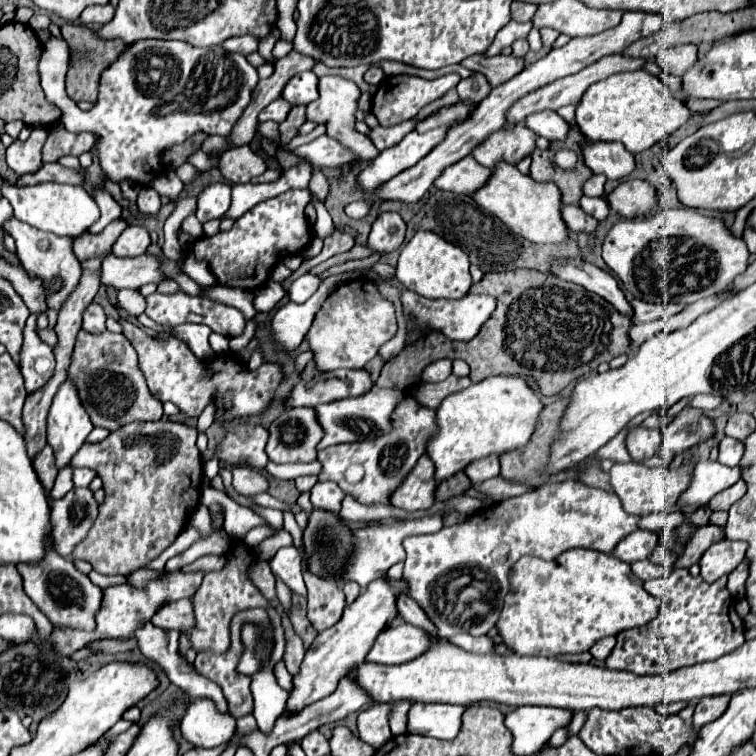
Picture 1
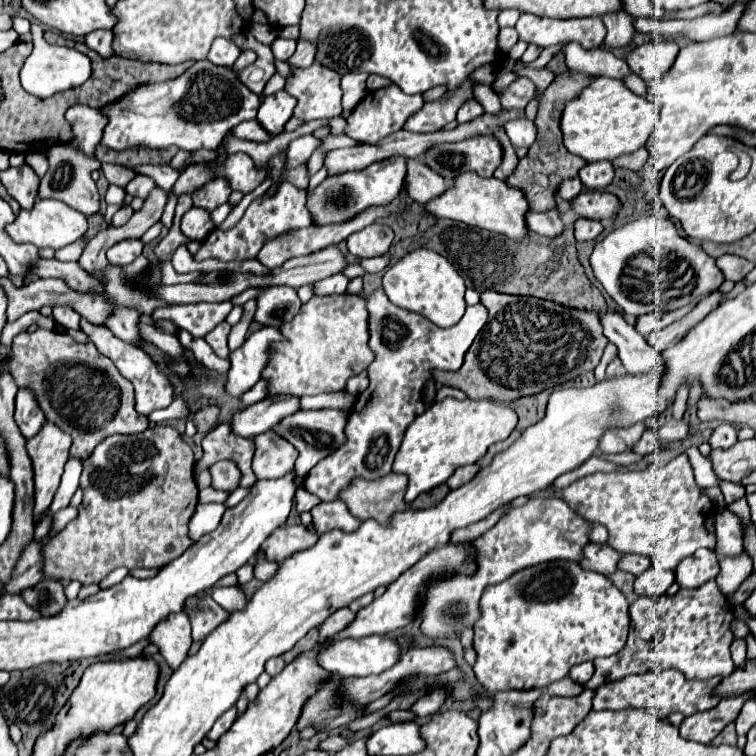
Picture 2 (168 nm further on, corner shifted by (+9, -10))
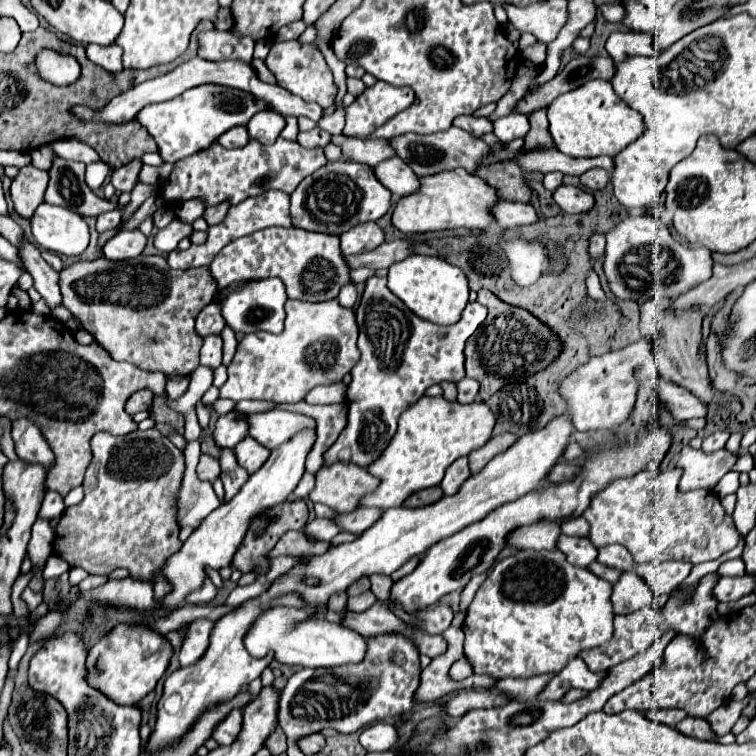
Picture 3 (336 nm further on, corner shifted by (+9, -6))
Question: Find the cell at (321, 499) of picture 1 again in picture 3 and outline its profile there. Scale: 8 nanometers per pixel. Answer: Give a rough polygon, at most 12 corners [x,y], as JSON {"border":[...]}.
{"border":[[357,508],[337,514],[335,522],[345,532],[361,534],[371,528],[383,510]]}

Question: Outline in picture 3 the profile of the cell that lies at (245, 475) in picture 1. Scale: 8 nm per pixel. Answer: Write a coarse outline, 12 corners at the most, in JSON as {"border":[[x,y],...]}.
{"border":[[201,454],[197,478],[215,482],[221,468],[219,460]]}

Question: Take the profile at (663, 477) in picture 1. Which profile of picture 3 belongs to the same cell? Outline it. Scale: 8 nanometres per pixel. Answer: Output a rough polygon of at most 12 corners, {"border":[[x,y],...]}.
{"border":[[643,470],[583,518],[635,562],[701,564],[741,536],[711,490]]}

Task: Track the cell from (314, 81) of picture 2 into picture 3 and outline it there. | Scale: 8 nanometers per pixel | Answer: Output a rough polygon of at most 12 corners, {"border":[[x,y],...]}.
{"border":[[275,40],[279,86],[329,108],[337,86],[315,44]]}

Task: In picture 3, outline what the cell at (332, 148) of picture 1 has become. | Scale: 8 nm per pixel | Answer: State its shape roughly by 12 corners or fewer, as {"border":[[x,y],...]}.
{"border":[[343,134],[331,142],[343,146],[343,158],[379,164],[393,156],[387,140],[355,140]]}

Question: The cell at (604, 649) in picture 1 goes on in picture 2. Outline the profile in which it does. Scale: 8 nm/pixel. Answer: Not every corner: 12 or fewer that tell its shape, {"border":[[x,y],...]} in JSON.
{"border":[[581,662],[571,668],[569,676],[579,684],[593,676],[593,662]]}

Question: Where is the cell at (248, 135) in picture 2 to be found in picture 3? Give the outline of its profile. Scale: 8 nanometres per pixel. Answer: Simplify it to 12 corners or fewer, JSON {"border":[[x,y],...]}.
{"border":[[245,126],[231,128],[217,138],[223,148],[241,148],[249,142]]}

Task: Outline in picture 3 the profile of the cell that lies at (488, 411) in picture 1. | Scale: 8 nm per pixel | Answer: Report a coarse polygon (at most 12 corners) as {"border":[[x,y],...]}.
{"border":[[423,396],[365,468],[361,508],[401,506],[491,438],[481,402]]}

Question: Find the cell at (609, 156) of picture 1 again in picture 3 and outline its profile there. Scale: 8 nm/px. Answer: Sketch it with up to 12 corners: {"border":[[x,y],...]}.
{"border":[[589,170],[579,180],[591,192],[603,190],[609,172]]}

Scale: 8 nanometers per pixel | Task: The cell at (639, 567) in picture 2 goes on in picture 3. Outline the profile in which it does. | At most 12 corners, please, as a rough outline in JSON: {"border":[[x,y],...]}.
{"border":[[617,544],[599,548],[597,562],[629,572],[635,564]]}

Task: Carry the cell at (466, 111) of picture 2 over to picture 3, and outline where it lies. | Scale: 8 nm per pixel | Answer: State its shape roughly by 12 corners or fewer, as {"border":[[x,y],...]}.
{"border":[[459,116],[453,126],[475,138],[491,132],[487,118]]}

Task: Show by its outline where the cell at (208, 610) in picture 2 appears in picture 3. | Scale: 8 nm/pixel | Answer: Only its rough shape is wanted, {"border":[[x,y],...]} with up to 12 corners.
{"border":[[207,578],[201,588],[187,594],[187,604],[207,604],[217,588]]}

